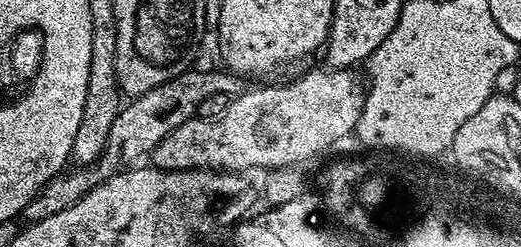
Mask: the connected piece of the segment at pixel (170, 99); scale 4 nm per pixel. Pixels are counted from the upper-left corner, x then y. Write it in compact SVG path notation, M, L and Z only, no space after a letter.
M226 68L219 70L186 70L181 76L153 88L149 92L132 97L131 102L120 109L117 120L113 120L113 128L109 128L109 140L105 144L105 152L101 152L98 160L90 166L79 166L58 174L51 182L46 182L43 190L23 210L21 218L24 223L40 222L49 216L63 214L70 206L78 206L79 202L92 192L100 189L104 182L109 182L114 174L130 167L138 158L146 159L152 148L173 128L185 124L185 120L196 117L201 104L209 96L232 96L242 94L245 89L244 79L231 73Z

